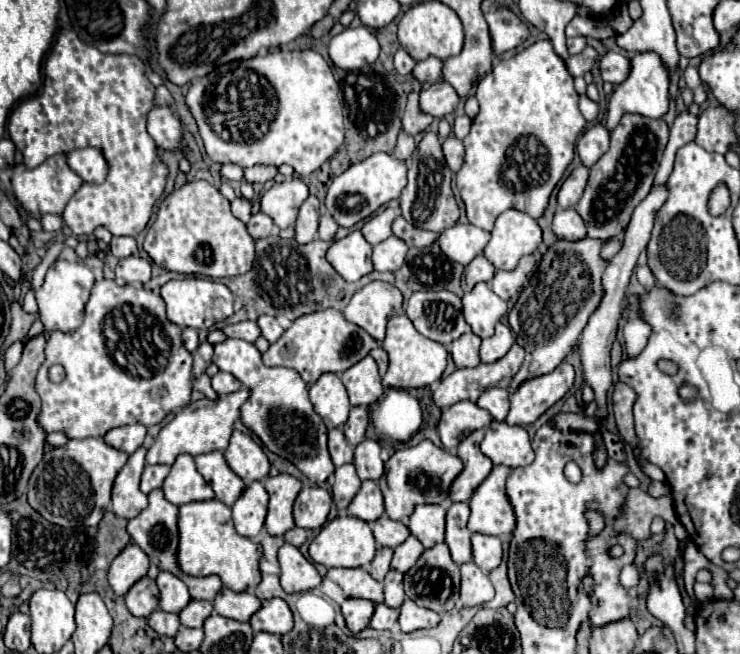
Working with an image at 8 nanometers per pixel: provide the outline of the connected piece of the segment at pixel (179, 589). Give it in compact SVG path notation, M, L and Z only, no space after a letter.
M160 571L160 575L156 577L156 585L160 589L160 609L168 611L168 613L180 613L188 601L188 589L186 585L172 573L168 571Z

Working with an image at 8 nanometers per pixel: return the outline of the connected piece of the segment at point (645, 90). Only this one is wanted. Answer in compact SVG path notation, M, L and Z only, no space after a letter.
M638 53L632 59L632 71L630 71L628 79L624 83L620 83L610 97L606 127L612 131L620 123L622 115L626 115L626 113L638 113L648 119L664 117L668 111L668 103L670 103L668 87L670 87L670 77L668 77L668 71L664 69L664 65L660 63L660 57L656 53Z

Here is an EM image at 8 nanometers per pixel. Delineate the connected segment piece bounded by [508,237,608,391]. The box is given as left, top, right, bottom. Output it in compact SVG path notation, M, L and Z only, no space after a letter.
M592 237L578 241L558 239L544 253L538 269L528 281L528 287L524 287L508 315L516 343L526 351L520 371L512 377L512 391L528 379L552 373L578 345L590 315L598 309L604 297L602 275L608 261L600 255L602 245L604 241Z

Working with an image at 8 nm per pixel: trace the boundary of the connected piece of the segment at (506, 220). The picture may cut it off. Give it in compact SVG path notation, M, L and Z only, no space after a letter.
M504 211L492 229L492 237L484 247L484 257L496 269L514 269L522 255L530 255L542 241L536 219L520 211Z

